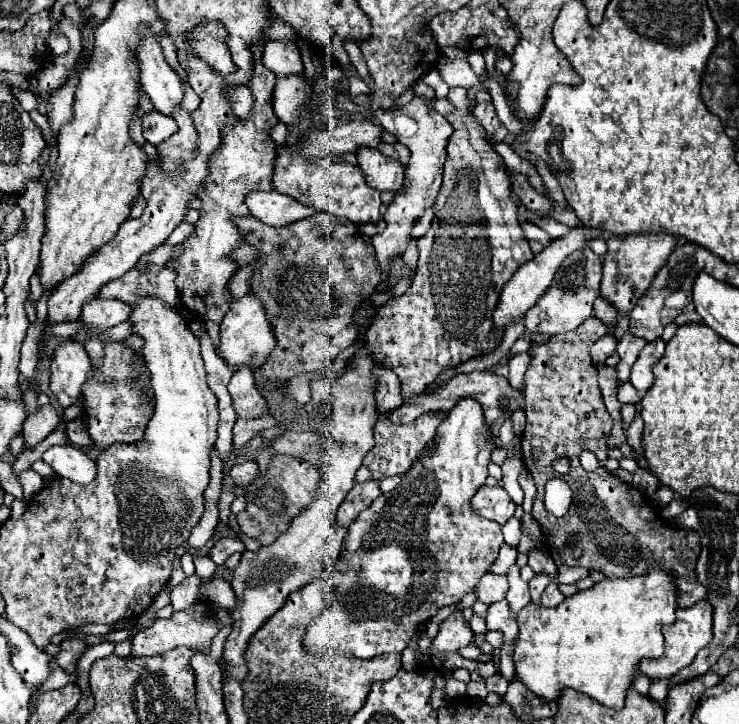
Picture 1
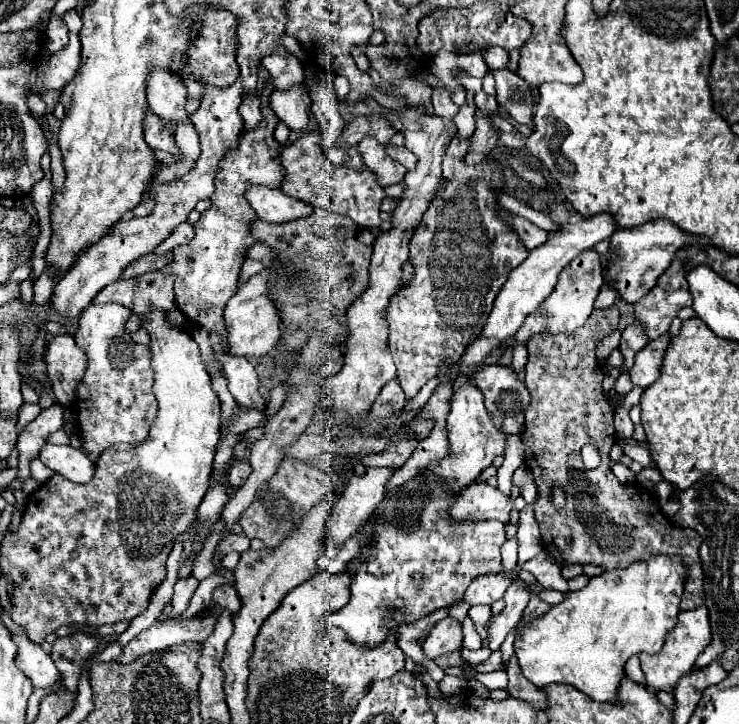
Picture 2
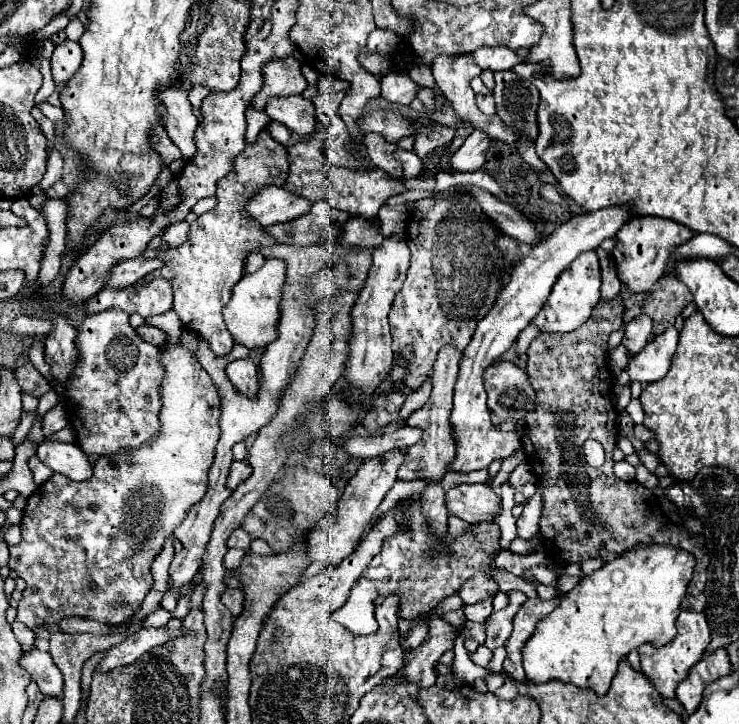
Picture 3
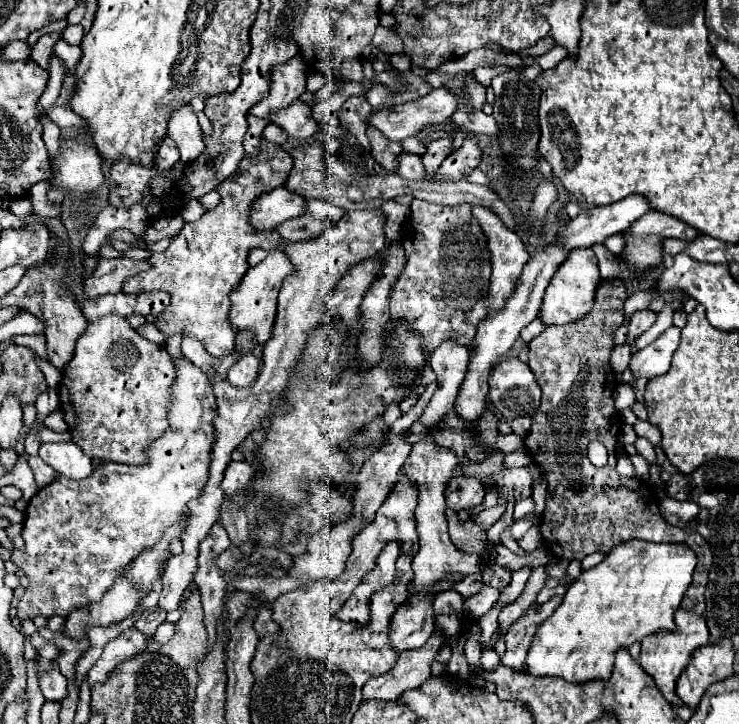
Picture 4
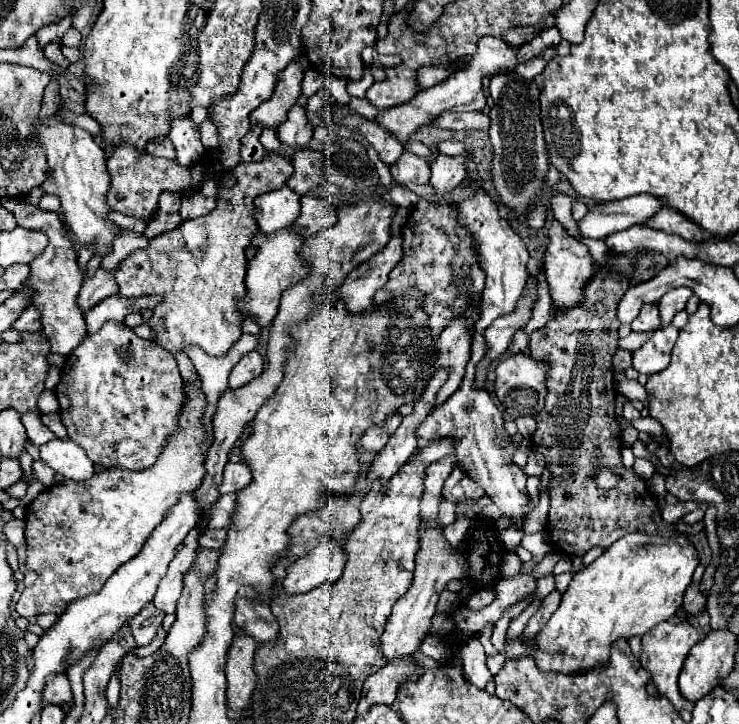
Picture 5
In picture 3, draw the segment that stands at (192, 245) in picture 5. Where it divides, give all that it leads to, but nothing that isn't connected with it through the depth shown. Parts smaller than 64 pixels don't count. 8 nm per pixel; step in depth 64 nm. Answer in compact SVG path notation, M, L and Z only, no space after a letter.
M268 126L262 128L256 142L246 144L244 152L234 158L234 170L230 170L220 182L216 190L216 208L198 216L192 224L188 246L168 248L160 254L166 264L146 276L144 280L150 282L154 278L166 278L172 282L174 288L174 306L172 310L182 318L184 326L196 334L200 334L212 348L216 356L226 356L234 340L224 324L222 308L228 304L232 296L232 288L244 276L244 260L250 252L260 246L270 246L272 238L262 230L262 226L246 214L244 206L254 194L258 186L276 184L282 186L288 178L288 160L286 148L278 144L270 134Z

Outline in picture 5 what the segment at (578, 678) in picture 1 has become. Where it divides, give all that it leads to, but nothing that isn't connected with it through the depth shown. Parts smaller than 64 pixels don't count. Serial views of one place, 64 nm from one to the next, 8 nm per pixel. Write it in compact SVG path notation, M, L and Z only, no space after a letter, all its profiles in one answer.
M626 534L614 546L604 550L604 554L594 560L586 570L578 572L558 610L546 622L546 626L536 634L534 642L534 662L538 670L550 670L560 674L584 674L598 666L606 666L610 660L610 646L616 640L630 640L632 636L644 636L648 630L666 622L682 606L686 588L692 582L692 574L698 566L698 554L686 534L676 534L674 538L648 536L648 534Z

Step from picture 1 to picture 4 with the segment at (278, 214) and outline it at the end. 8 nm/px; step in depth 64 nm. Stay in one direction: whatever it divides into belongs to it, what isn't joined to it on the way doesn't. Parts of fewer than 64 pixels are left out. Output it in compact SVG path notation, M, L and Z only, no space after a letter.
M284 186L260 194L250 206L250 224L256 230L274 230L278 224L304 214L306 200Z

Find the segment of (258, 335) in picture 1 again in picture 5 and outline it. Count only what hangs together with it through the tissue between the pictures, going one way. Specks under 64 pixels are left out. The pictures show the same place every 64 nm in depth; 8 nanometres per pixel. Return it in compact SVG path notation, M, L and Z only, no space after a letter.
M280 230L270 234L270 238L256 238L254 246L256 246L256 258L252 258L248 262L248 272L246 272L246 298L242 302L238 302L238 312L242 314L242 320L246 318L254 318L254 322L260 328L268 328L278 312L278 302L282 292L298 282L300 278L304 278L308 274L308 266L306 262L302 262L298 258L298 250L302 246L304 238L298 234L292 234L290 230Z

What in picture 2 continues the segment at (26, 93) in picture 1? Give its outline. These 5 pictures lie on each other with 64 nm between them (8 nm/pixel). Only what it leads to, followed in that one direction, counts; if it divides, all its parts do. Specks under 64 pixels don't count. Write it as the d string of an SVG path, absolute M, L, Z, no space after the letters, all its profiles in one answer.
M32 92L32 94L26 98L26 102L28 102L28 108L30 108L32 114L40 114L40 116L50 114L50 110L46 108L46 104L42 102L42 98L40 98L36 92Z

